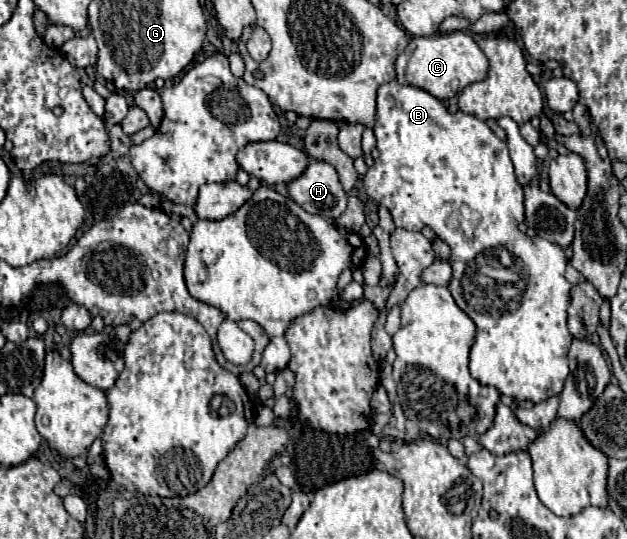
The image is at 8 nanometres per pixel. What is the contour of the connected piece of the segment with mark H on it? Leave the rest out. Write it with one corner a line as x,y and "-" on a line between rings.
310,161
308,169
288,183
290,197
308,213
324,219
338,219
346,209
346,191
330,163

